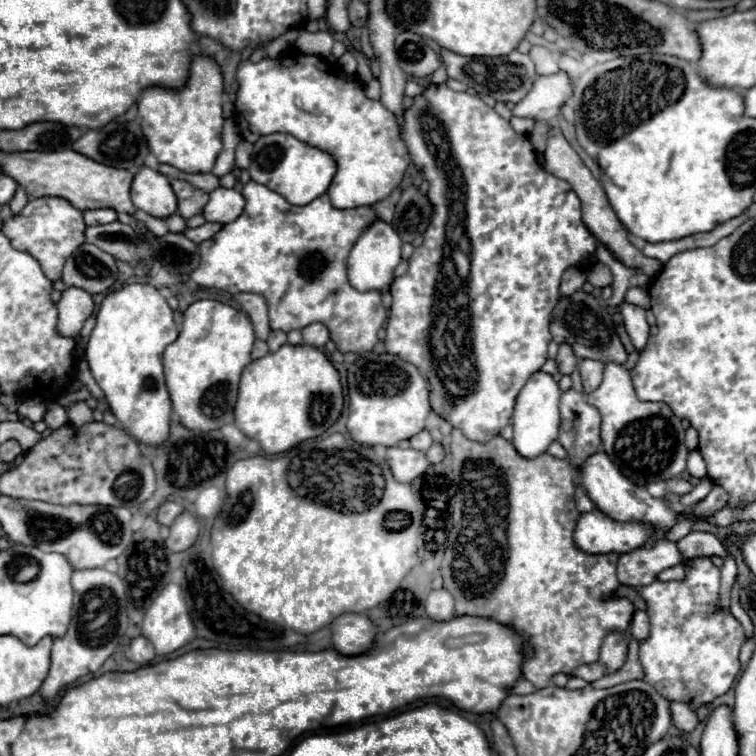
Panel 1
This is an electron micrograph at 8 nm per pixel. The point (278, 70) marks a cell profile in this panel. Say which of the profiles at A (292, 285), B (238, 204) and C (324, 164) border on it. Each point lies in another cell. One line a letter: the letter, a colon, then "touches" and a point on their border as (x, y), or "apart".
A: touches (344, 208)
B: apart
C: touches (307, 143)

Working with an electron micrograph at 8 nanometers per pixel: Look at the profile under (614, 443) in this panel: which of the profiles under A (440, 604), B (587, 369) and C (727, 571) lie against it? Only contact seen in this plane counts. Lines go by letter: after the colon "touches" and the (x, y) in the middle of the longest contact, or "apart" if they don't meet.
A: apart
B: touches (601, 380)
C: apart

